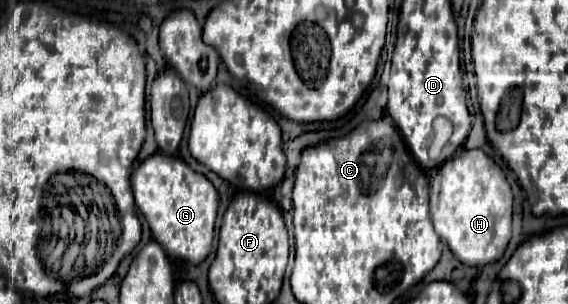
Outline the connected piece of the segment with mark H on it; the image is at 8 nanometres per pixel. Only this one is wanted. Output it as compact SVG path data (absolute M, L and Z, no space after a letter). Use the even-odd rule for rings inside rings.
M465 150L447 160L431 180L431 216L433 226L439 238L449 246L453 256L465 266L483 268L491 262L497 262L511 240L511 214L513 214L513 194L503 170L483 152L483 150Z

